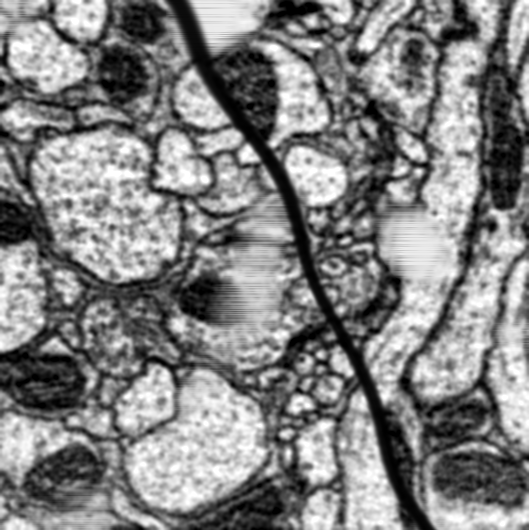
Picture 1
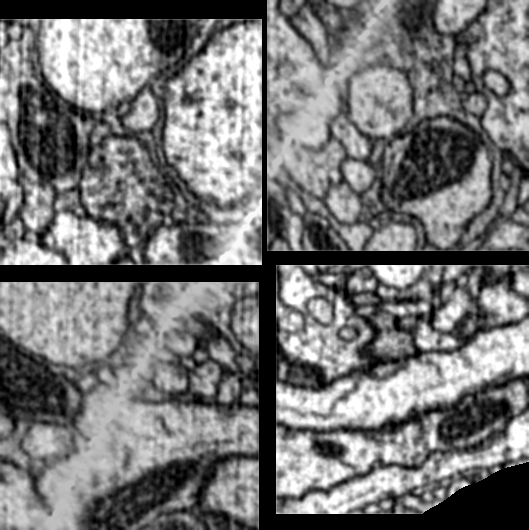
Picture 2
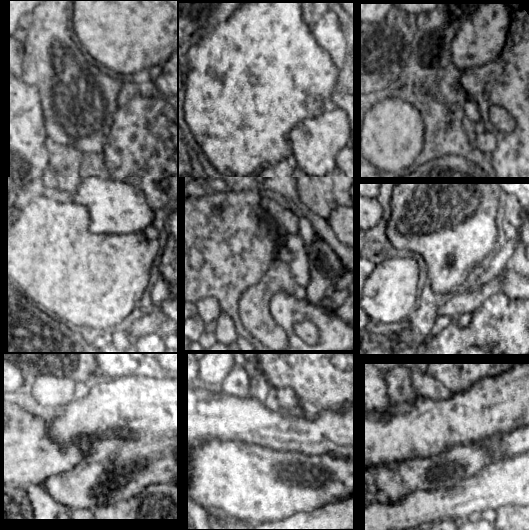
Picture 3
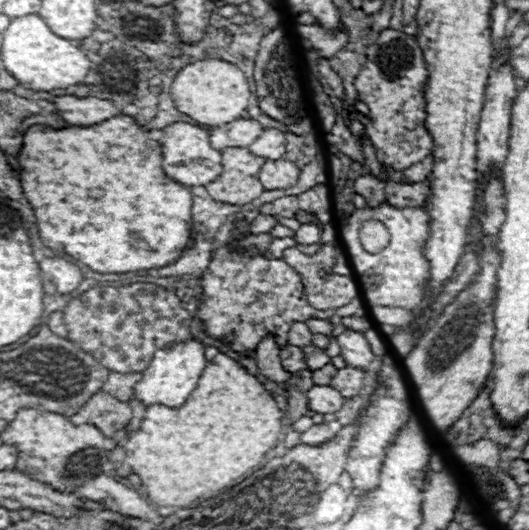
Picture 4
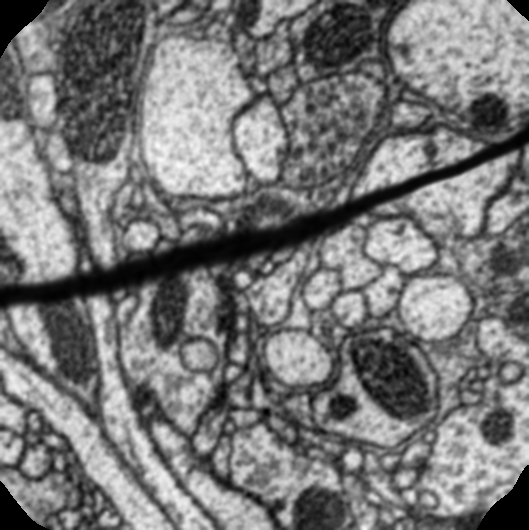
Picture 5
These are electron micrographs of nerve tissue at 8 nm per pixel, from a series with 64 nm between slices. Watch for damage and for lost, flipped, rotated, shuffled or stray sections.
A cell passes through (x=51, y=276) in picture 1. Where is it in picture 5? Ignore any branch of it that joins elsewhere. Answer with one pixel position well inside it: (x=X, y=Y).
(x=404, y=115)

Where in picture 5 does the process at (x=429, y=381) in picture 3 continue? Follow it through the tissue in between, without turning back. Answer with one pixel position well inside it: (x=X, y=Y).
(x=219, y=459)

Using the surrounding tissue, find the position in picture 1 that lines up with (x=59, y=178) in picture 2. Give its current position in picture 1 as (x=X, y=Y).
(x=84, y=386)

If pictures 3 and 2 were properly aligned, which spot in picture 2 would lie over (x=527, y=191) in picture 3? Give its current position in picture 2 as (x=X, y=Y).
(x=521, y=145)

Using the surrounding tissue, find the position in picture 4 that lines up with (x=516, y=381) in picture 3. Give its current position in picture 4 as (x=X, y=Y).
(x=437, y=94)

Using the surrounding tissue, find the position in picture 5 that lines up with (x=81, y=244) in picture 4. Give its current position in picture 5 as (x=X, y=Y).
(x=413, y=146)

